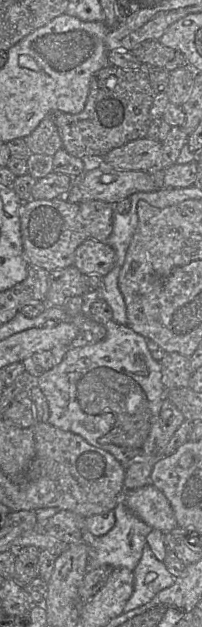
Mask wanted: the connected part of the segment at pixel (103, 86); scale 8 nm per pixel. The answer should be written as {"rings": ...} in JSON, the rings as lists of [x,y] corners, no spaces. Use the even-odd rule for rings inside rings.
{"rings":[[[106,65],[90,80],[90,90],[84,109],[77,114],[50,111],[49,118],[57,126],[62,149],[78,158],[104,156],[112,149],[146,137],[151,123],[149,116],[155,92],[145,68],[123,69]]]}

